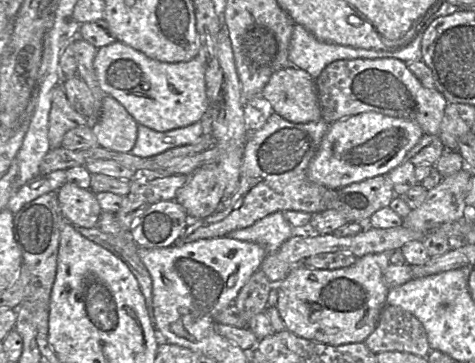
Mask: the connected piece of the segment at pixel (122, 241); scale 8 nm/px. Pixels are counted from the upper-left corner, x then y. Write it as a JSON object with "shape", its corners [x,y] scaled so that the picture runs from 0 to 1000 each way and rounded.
{"shape":[[[206,623],[196,628],[158,628],[179,656],[225,686],[267,730],[293,780],[314,865],[320,873],[322,810],[318,758],[297,719],[291,702],[291,678],[276,653],[219,642]]]}

